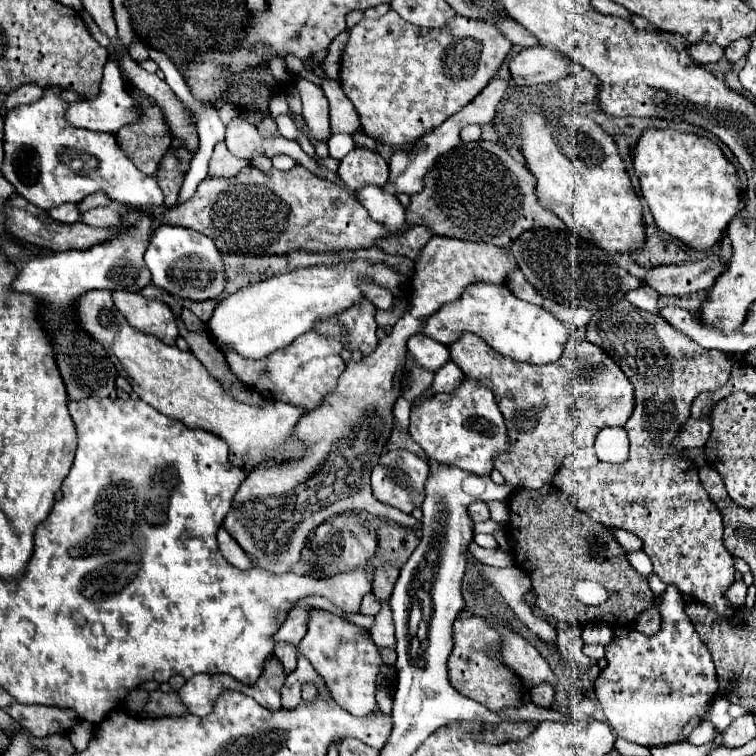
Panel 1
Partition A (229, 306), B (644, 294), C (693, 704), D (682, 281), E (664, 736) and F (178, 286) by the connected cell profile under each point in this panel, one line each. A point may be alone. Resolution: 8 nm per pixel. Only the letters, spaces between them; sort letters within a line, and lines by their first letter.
A
B
C E
D
F

